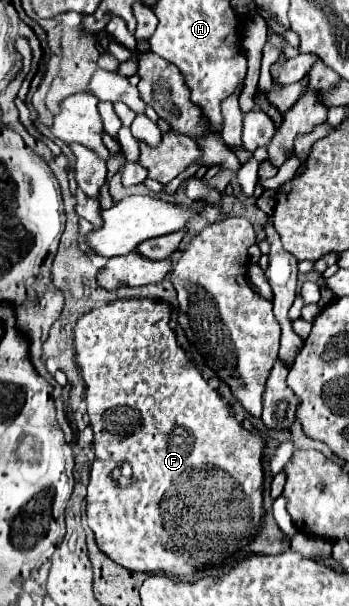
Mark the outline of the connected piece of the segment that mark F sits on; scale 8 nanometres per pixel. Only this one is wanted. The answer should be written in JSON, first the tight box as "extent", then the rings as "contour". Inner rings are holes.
{"extent":[75,299,265,579],"contour":[[[125,299],[115,301],[105,307],[99,307],[91,313],[85,313],[79,323],[75,325],[75,349],[77,349],[77,365],[81,371],[83,381],[87,383],[87,395],[85,395],[85,413],[89,417],[89,425],[93,429],[93,451],[95,461],[91,465],[91,477],[89,477],[89,489],[87,489],[87,521],[91,531],[95,533],[95,541],[99,549],[119,563],[121,567],[129,571],[145,571],[155,573],[163,571],[169,577],[175,579],[187,579],[187,569],[201,567],[205,563],[221,563],[229,555],[229,539],[247,539],[251,541],[257,533],[257,527],[263,519],[263,469],[261,469],[261,455],[265,449],[265,443],[261,437],[251,435],[245,431],[237,419],[231,415],[227,403],[219,397],[215,389],[207,385],[207,381],[201,377],[201,373],[195,367],[185,367],[189,357],[179,347],[175,333],[169,325],[171,317],[171,305],[151,301],[151,299]],[[123,463],[129,463],[133,467],[133,479],[127,487],[119,487],[119,483],[113,479],[113,469],[121,467]]]}

